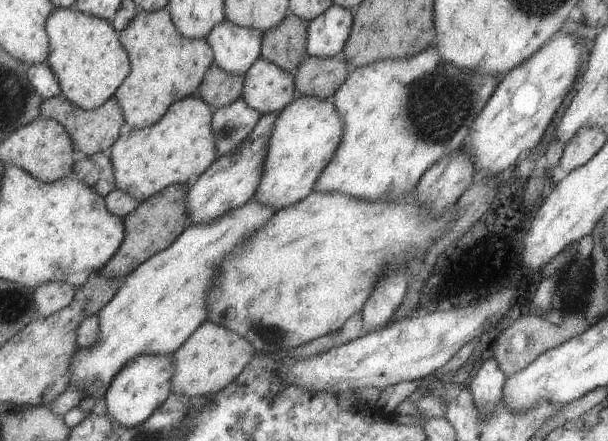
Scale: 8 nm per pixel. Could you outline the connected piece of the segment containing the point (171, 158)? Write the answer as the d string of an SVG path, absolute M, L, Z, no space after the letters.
M190 95L174 102L162 118L152 126L135 129L128 125L121 128L118 140L111 146L108 154L113 164L115 185L120 190L125 190L131 197L139 202L146 200L153 194L173 184L192 183L200 176L218 157L215 146L214 131L212 128L213 112L211 106L200 96Z

